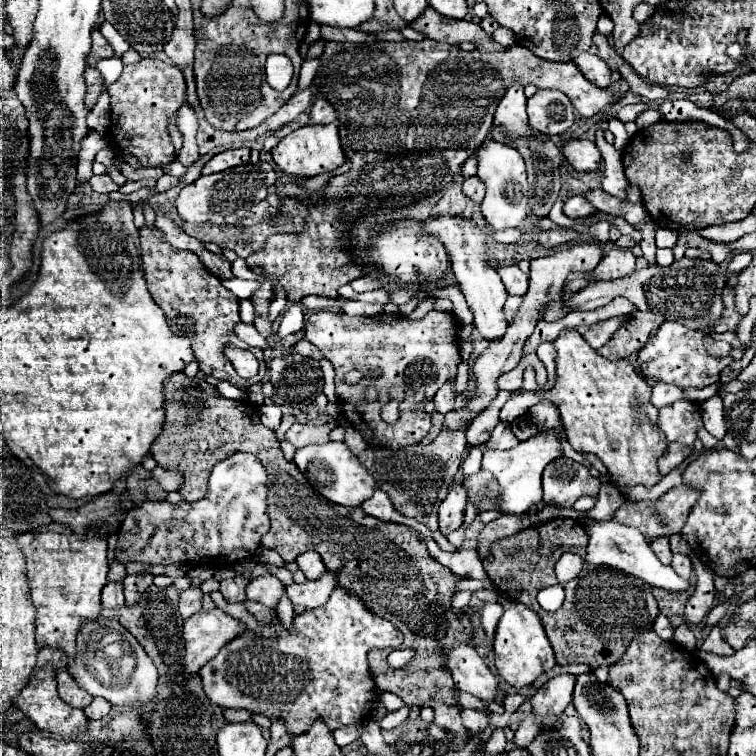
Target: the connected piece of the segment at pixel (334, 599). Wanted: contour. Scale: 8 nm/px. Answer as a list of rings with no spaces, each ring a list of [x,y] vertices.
[[[335,588],[327,604],[319,608],[295,614],[293,630],[285,630],[277,622],[277,638],[261,638],[253,630],[245,630],[239,638],[233,638],[219,650],[219,654],[201,668],[201,680],[205,694],[221,708],[243,708],[251,714],[263,714],[267,718],[283,718],[291,736],[307,734],[315,720],[327,722],[327,728],[335,732],[341,726],[363,722],[379,702],[377,686],[371,678],[367,652],[373,648],[399,648],[403,634],[385,618],[373,614],[355,594],[345,588]]]

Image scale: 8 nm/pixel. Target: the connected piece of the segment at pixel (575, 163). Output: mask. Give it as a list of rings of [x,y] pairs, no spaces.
[[[567,140],[561,150],[577,172],[595,172],[601,166],[601,152],[591,140]]]

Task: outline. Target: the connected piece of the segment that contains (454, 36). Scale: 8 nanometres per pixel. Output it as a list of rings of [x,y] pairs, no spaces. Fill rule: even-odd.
[[[431,6],[409,26],[413,26],[417,32],[421,32],[425,38],[435,42],[447,42],[447,44],[461,44],[461,42],[475,42],[477,50],[487,52],[503,52],[505,48],[489,38],[487,32],[481,30],[479,24],[467,22],[467,20],[453,20],[437,14]]]

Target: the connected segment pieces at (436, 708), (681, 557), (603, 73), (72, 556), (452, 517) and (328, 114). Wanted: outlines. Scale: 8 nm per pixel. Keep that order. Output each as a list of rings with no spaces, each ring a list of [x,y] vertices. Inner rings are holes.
[[[429,700],[429,702],[421,704],[421,708],[425,708],[425,706],[433,708],[433,712],[435,712],[435,724],[437,726],[441,726],[443,730],[447,730],[455,738],[469,740],[467,728],[461,722],[461,710],[459,710],[459,706],[445,706],[445,704],[435,702],[435,700]]]
[[[673,554],[673,570],[681,576],[681,578],[689,578],[691,576],[691,572],[693,572],[693,566],[691,566],[691,560],[689,560],[689,556],[685,556],[685,554]]]
[[[583,52],[575,60],[575,64],[583,72],[583,76],[587,80],[591,80],[595,86],[601,86],[601,88],[609,88],[611,86],[611,70],[609,70],[609,66],[597,54]]]
[[[59,524],[49,526],[45,534],[19,534],[17,544],[27,562],[29,594],[37,610],[35,640],[39,648],[59,648],[69,658],[75,654],[75,638],[81,622],[97,620],[101,612],[101,590],[107,584],[107,540],[97,536],[79,538]],[[51,530],[59,532],[53,534]]]
[[[455,484],[439,506],[439,530],[443,536],[447,536],[449,532],[457,530],[463,524],[465,504],[467,504],[467,490],[463,488],[463,484]]]
[[[317,96],[313,106],[311,106],[309,116],[311,116],[309,124],[329,124],[329,122],[333,122],[337,118],[337,112],[333,110],[333,106],[329,106],[329,102],[325,98]]]

